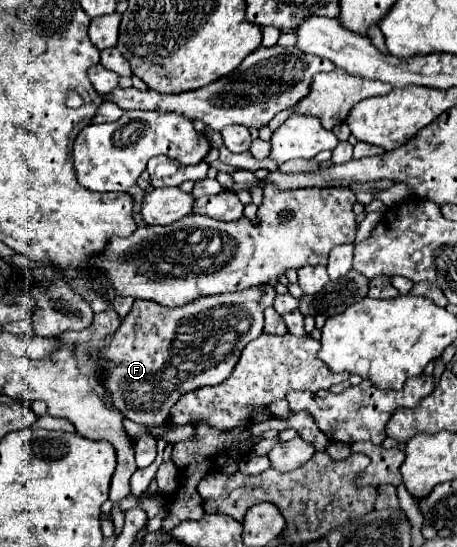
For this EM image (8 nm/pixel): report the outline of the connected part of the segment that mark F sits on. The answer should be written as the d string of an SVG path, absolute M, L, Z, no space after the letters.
M264 283L240 293L200 297L192 301L192 305L184 305L180 309L168 309L164 305L156 305L154 301L134 301L132 311L126 319L122 319L112 343L102 351L102 357L108 361L104 385L114 397L116 409L120 409L132 421L156 421L158 415L160 421L168 421L168 411L182 395L204 385L222 383L232 373L246 343L260 337L264 327L264 309L272 305L274 299L276 289Z

